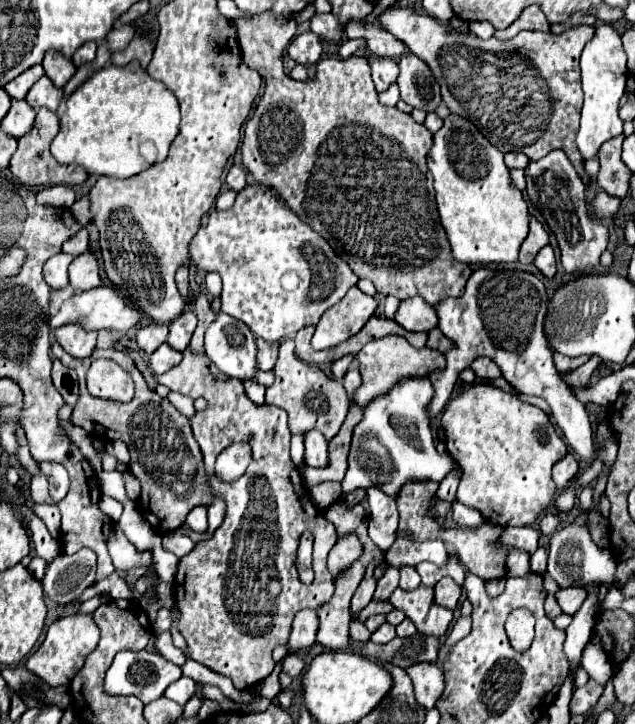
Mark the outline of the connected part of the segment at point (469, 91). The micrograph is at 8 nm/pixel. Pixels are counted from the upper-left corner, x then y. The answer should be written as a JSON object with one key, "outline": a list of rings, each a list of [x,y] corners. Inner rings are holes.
{"outline":[[[408,8],[398,10],[386,10],[380,16],[380,24],[384,30],[392,32],[398,40],[402,40],[412,54],[422,58],[432,74],[436,74],[436,82],[442,88],[442,100],[446,102],[448,110],[458,116],[466,116],[486,138],[496,146],[500,152],[522,152],[530,160],[538,160],[546,156],[550,150],[560,148],[570,158],[578,174],[582,176],[584,184],[588,184],[588,176],[584,172],[584,160],[574,144],[574,138],[578,134],[578,122],[580,122],[580,108],[582,108],[582,88],[580,88],[580,66],[578,58],[584,50],[584,46],[590,42],[594,34],[594,26],[578,26],[570,28],[562,34],[552,32],[520,32],[512,40],[498,40],[488,38],[480,40],[476,34],[468,32],[462,34],[450,26],[438,24],[428,14],[410,12]]]}

